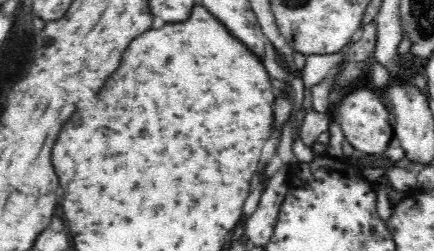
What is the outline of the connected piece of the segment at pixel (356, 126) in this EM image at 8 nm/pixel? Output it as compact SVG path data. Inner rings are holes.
M360 89L354 91L350 95L346 95L337 107L336 119L340 124L343 136L348 140L348 143L362 151L366 156L380 156L388 149L390 139L395 135L394 128L388 120L388 111L386 106L380 100L376 92L368 91L368 89Z

